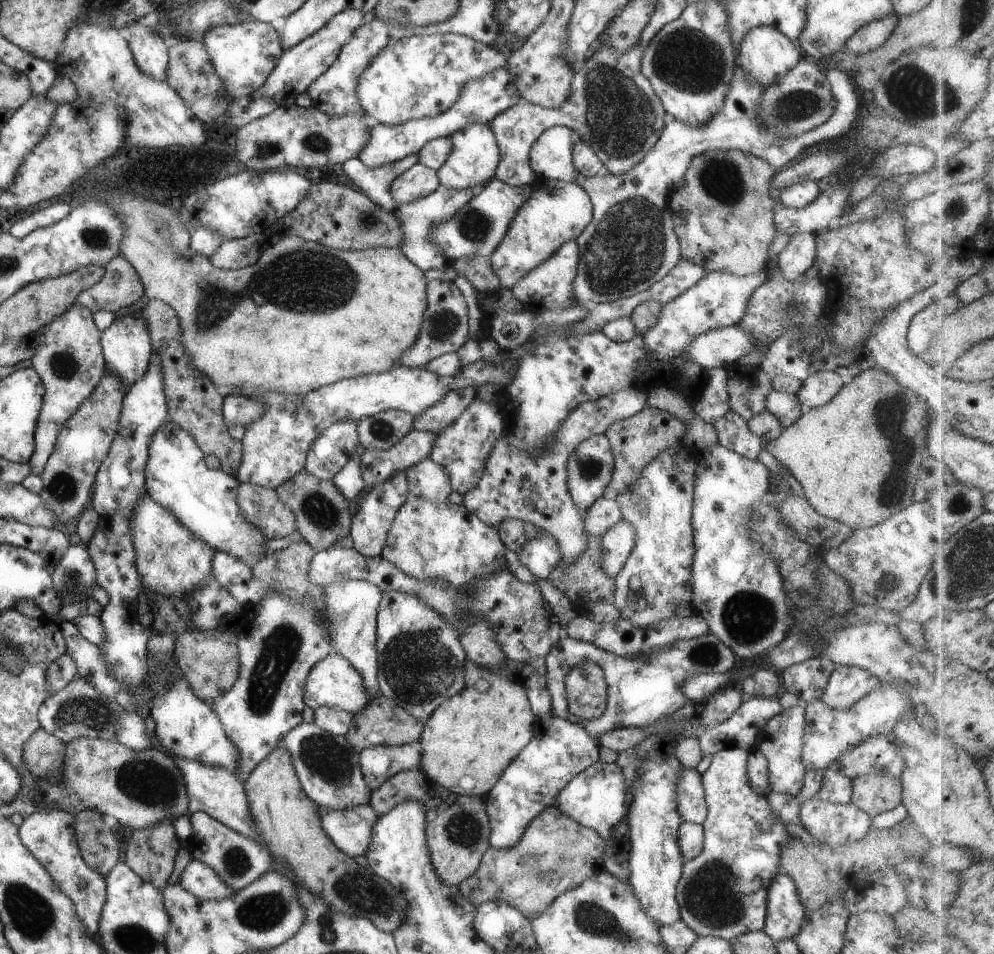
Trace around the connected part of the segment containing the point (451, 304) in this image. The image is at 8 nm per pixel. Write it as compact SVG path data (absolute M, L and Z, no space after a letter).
M434 279L427 283L427 301L422 326L415 343L405 350L399 364L405 367L425 367L431 360L446 353L456 353L469 339L468 304L453 281Z

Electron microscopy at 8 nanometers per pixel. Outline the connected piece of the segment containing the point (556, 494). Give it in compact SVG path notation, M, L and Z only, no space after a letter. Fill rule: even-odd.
M632 387L595 401L579 404L567 415L553 437L545 441L543 448L536 451L525 451L509 446L503 433L494 443L482 478L476 488L463 496L461 504L492 527L508 519L533 522L555 538L562 552L562 559L568 563L574 562L587 547L588 533L584 530L585 520L582 512L569 495L568 457L583 440L605 434L615 422L626 420L640 412L647 406L646 401L647 394Z

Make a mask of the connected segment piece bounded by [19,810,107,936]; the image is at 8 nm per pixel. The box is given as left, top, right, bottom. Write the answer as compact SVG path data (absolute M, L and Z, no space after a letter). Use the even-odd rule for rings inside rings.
M40 810L23 818L19 826L19 835L24 846L31 850L37 859L45 867L52 880L58 885L64 894L67 894L73 902L76 914L80 917L85 931L96 936L99 929L101 912L107 899L106 881L103 875L82 858L78 841L74 837L75 815L66 811Z

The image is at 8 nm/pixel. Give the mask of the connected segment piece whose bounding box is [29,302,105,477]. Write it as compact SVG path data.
M74 303L64 314L57 316L39 332L39 345L31 358L32 368L46 385L35 430L35 454L29 461L31 474L41 476L50 458L58 433L64 423L88 398L105 373L105 358L101 345L101 330L96 326L93 312Z

